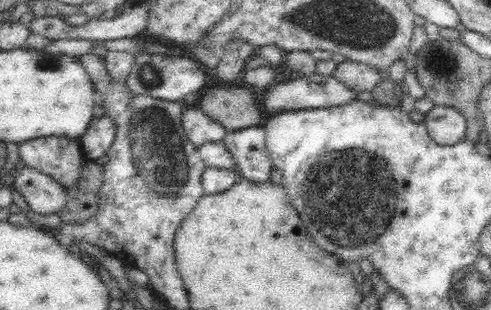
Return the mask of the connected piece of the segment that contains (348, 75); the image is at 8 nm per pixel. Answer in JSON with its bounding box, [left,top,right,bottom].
[332,60,382,93]

